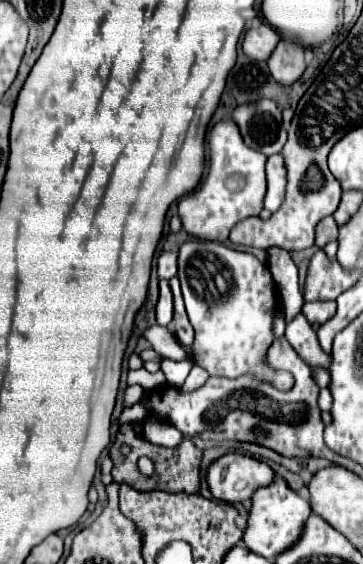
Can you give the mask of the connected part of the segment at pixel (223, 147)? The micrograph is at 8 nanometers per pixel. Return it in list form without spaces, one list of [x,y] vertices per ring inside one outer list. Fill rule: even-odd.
[[[231,119],[215,123],[215,127],[211,129],[209,145],[211,145],[209,175],[203,177],[199,189],[195,189],[193,193],[185,195],[179,201],[179,217],[183,221],[183,229],[189,235],[225,243],[233,225],[263,211],[263,197],[267,191],[265,183],[267,157],[243,143],[239,127]]]

